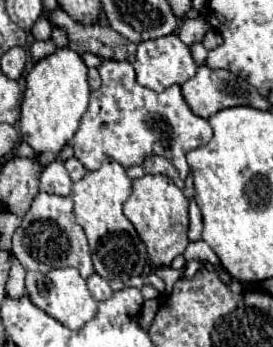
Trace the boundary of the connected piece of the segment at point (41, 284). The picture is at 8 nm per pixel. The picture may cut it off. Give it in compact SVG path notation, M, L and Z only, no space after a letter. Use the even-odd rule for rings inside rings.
M65 267L65 269L53 269L49 273L37 273L37 271L27 271L27 279L25 279L25 289L27 295L31 297L31 301L43 309L47 315L55 317L57 321L61 321L63 325L67 325L69 329L79 329L85 323L89 323L95 313L97 313L97 301L93 299L93 295L87 289L85 279L79 275L77 269L73 267Z

